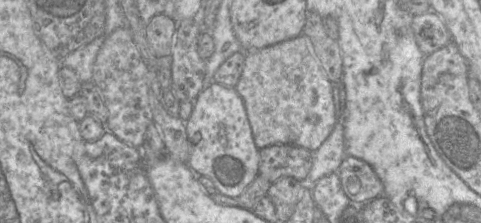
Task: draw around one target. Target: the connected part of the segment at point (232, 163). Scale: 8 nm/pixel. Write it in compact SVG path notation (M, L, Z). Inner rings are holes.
M216 82L203 88L193 102L191 116L185 125L190 143L188 166L196 175L208 177L219 193L232 198L239 197L258 175L260 149L255 145L243 100L236 89ZM221 128L225 129L227 135L227 142L223 145L219 142Z

